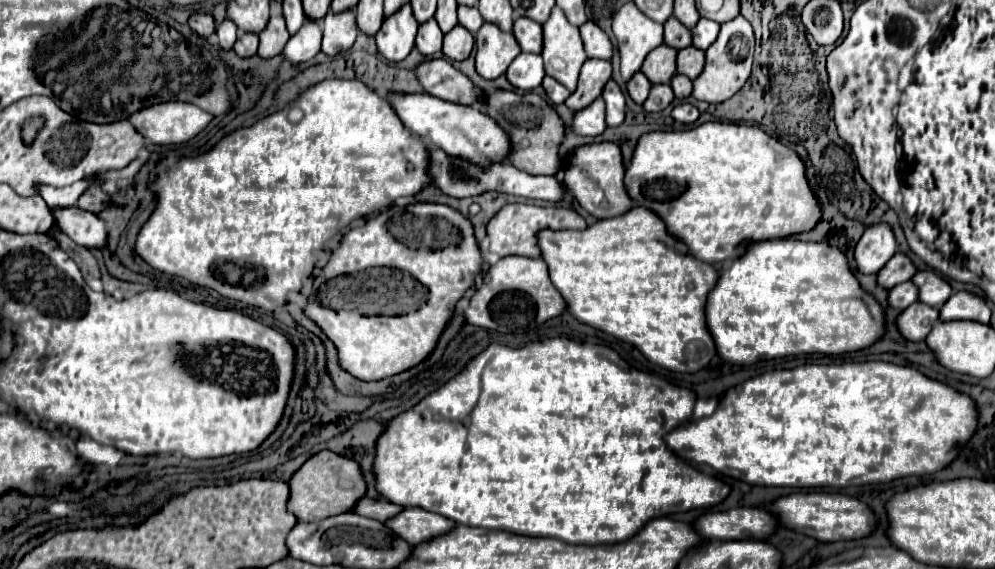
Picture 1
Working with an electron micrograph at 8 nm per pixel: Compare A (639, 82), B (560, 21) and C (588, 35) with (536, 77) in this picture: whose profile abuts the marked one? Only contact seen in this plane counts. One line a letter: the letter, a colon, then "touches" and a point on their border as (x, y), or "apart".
A: apart
B: touches (543, 64)
C: apart

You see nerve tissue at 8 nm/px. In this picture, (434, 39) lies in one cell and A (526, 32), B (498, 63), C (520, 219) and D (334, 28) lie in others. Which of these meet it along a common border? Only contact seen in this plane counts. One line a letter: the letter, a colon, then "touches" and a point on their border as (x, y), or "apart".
A: apart
B: apart
C: apart
D: apart

